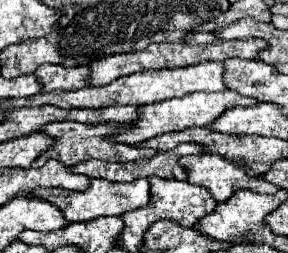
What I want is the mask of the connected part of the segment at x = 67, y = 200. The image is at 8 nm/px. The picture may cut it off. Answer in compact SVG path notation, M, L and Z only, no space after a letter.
M94 178L90 188L84 192L64 190L64 188L38 188L36 192L32 192L32 196L56 204L64 212L68 222L90 222L90 220L96 220L102 216L122 216L128 210L148 206L150 204L150 182L146 178L138 178L134 182L118 184L118 182Z

